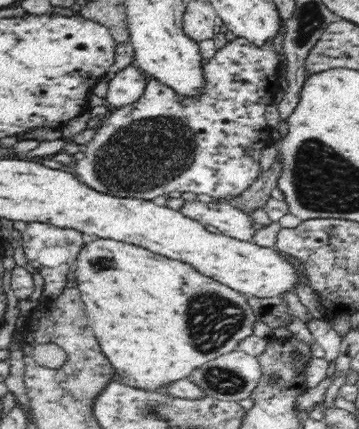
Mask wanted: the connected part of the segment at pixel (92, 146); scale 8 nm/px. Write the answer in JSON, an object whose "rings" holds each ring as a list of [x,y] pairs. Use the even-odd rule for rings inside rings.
{"rings":[[[236,37],[232,42],[227,44],[221,50],[217,50],[214,57],[204,63],[204,78],[205,89],[197,99],[190,99],[178,95],[176,91],[166,87],[156,79],[148,79],[144,94],[140,100],[132,104],[124,105],[120,108],[112,109],[104,118],[100,127],[95,129],[94,138],[87,144],[87,150],[84,153],[84,158],[76,162],[76,176],[80,182],[84,182],[87,187],[90,187],[98,192],[106,195],[115,196],[118,198],[133,198],[144,199],[152,201],[157,196],[171,196],[179,195],[182,192],[194,192],[194,194],[208,194],[213,199],[244,196],[246,190],[258,176],[262,173],[260,171],[260,151],[262,147],[271,142],[272,129],[266,122],[265,112],[267,106],[276,102],[280,95],[279,77],[283,67],[280,64],[278,55],[274,52],[272,43],[266,43],[263,47],[256,47],[254,43],[248,40]]]}

